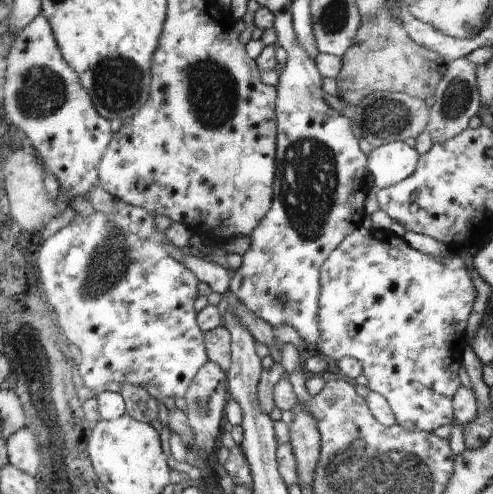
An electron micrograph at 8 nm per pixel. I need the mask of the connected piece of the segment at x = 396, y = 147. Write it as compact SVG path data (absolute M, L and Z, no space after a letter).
M394 141L372 149L369 171L378 188L388 188L408 178L416 169L419 154L406 142Z

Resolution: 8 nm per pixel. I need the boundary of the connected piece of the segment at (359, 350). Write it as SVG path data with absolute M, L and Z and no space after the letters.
M358 228L352 235L346 236L326 258L322 268L320 268L320 296L318 300L318 332L320 332L320 342L316 348L320 354L324 354L332 360L340 360L344 356L355 358L363 364L363 374L368 380L366 385L372 392L382 394L388 402L388 406L394 413L396 423L411 431L434 432L438 426L451 424L454 420L453 398L460 388L460 362L462 354L458 352L462 348L462 338L466 334L466 322L472 312L474 300L476 300L476 288L472 280L472 272L466 266L466 262L458 254L451 253L449 258L432 258L431 255L410 247L404 238L399 237L390 229L370 229Z

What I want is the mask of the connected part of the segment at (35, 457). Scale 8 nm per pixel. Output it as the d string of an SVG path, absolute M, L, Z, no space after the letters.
M26 426L7 438L9 463L14 468L22 469L28 476L36 476L40 472L40 452L38 444Z

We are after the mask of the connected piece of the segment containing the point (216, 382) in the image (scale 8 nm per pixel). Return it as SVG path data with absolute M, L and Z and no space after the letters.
M209 360L198 370L198 374L194 376L194 380L190 382L188 390L186 390L187 408L184 410L188 424L194 432L194 446L188 449L188 458L185 462L195 465L198 458L209 458L210 454L216 450L216 436L220 434L220 426L222 426L222 418L225 416L225 406L228 394L228 377L225 372L220 370L218 364L214 364Z

